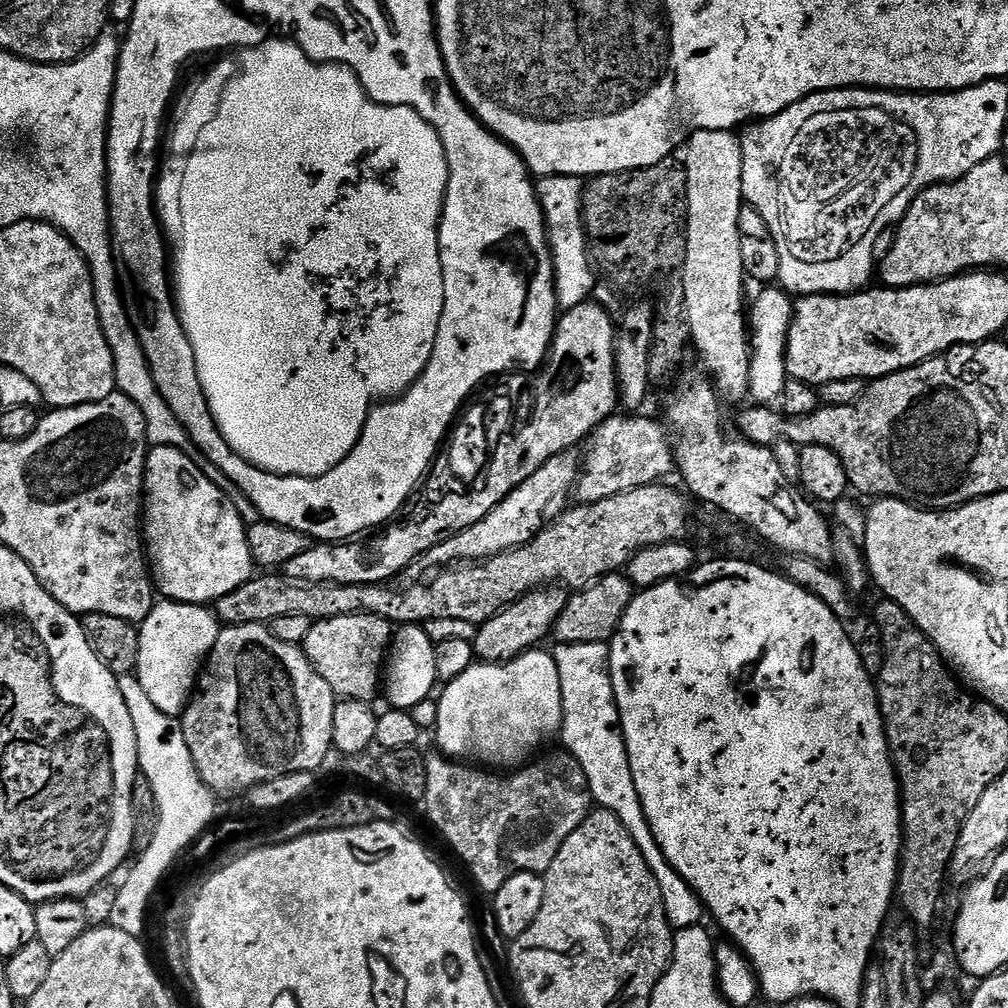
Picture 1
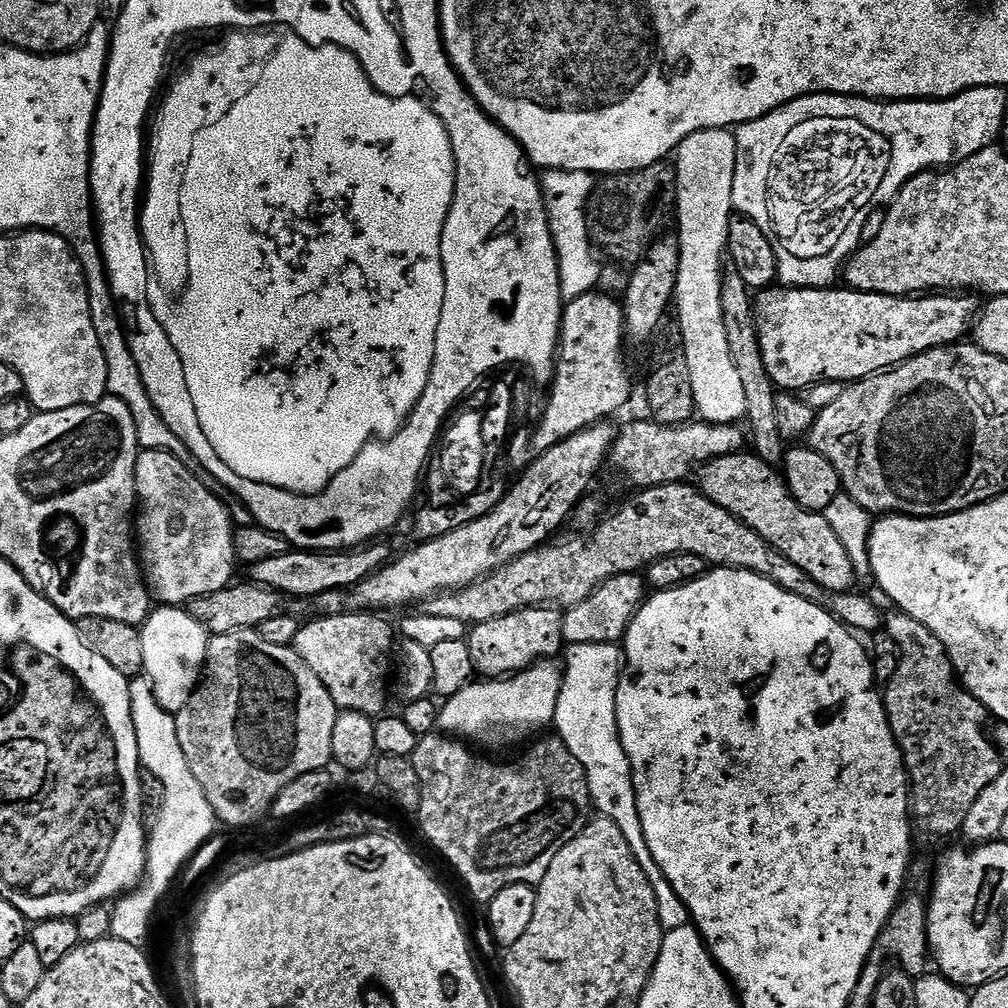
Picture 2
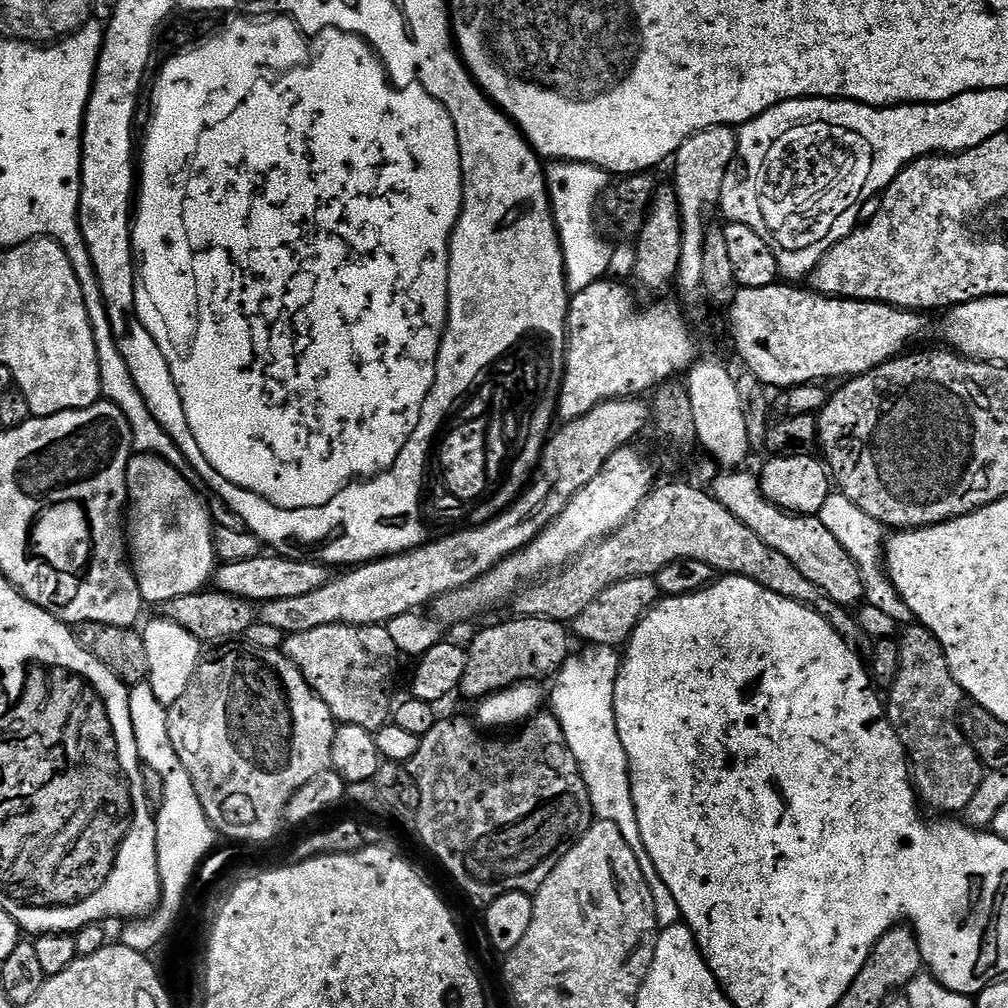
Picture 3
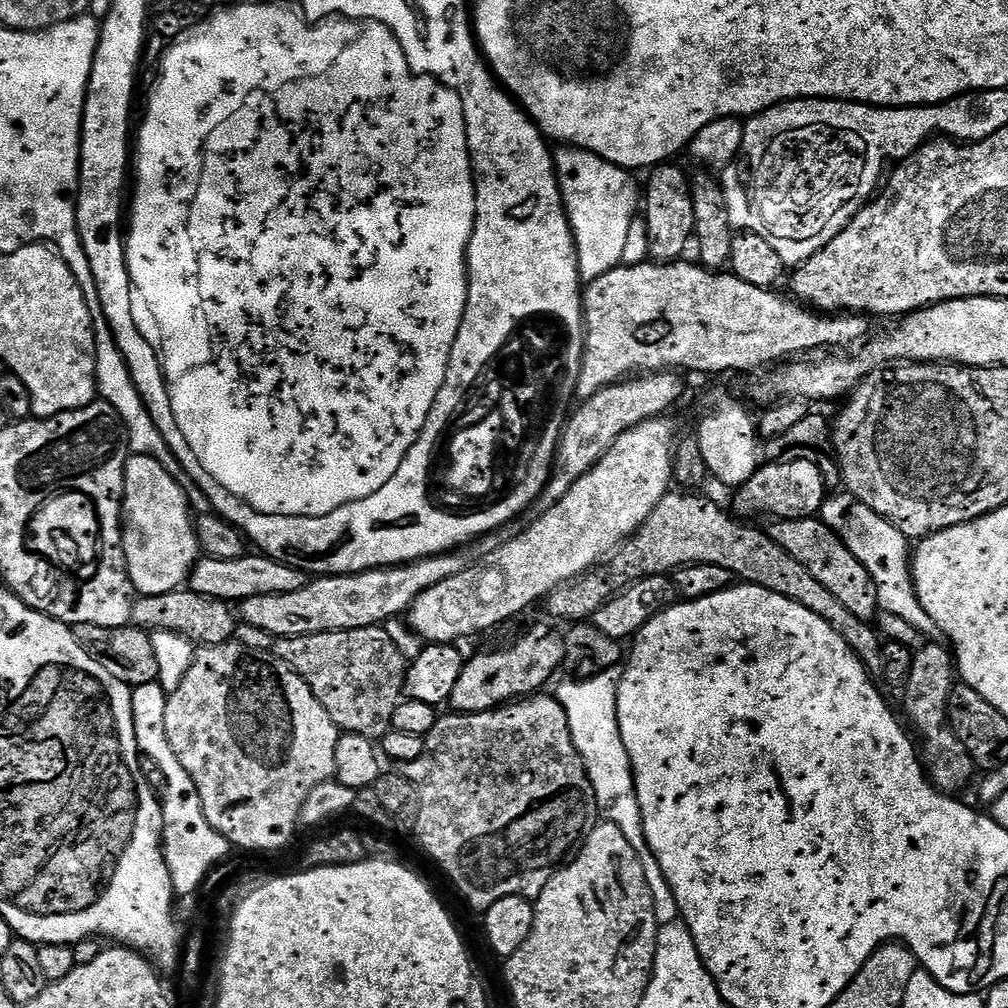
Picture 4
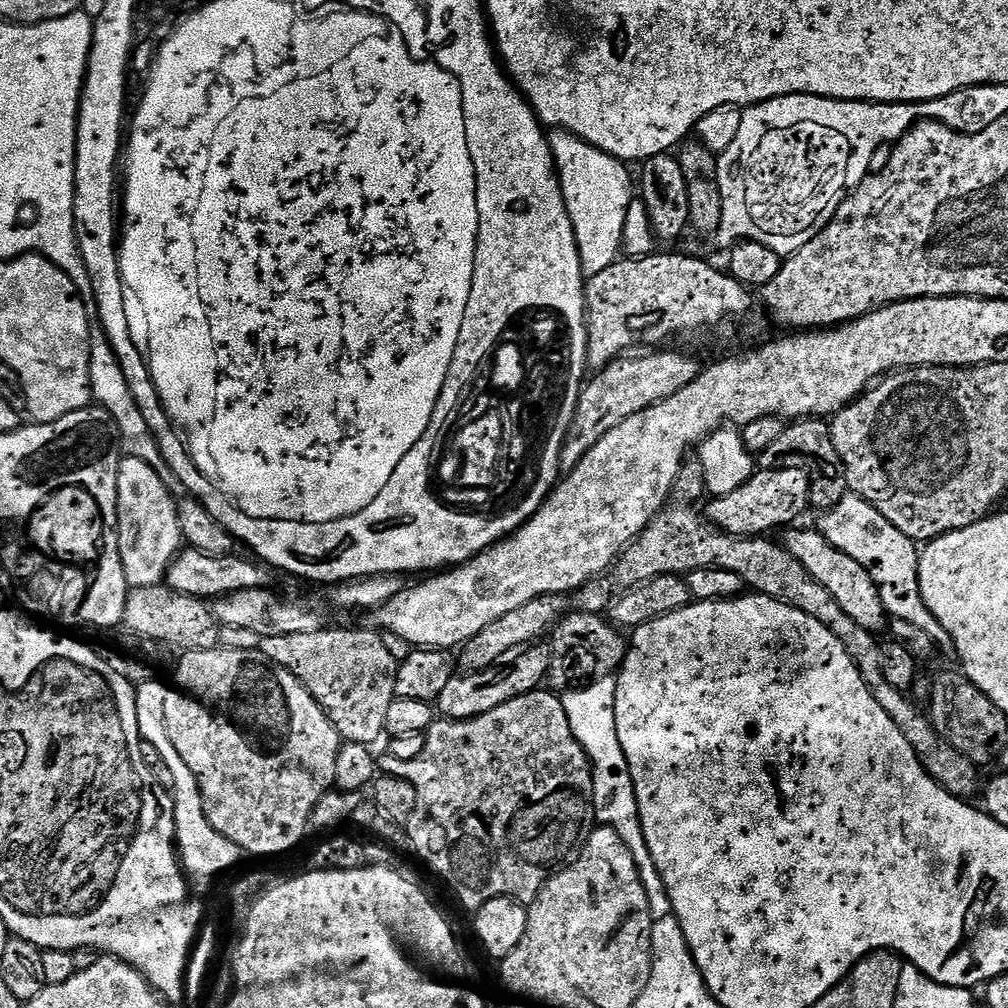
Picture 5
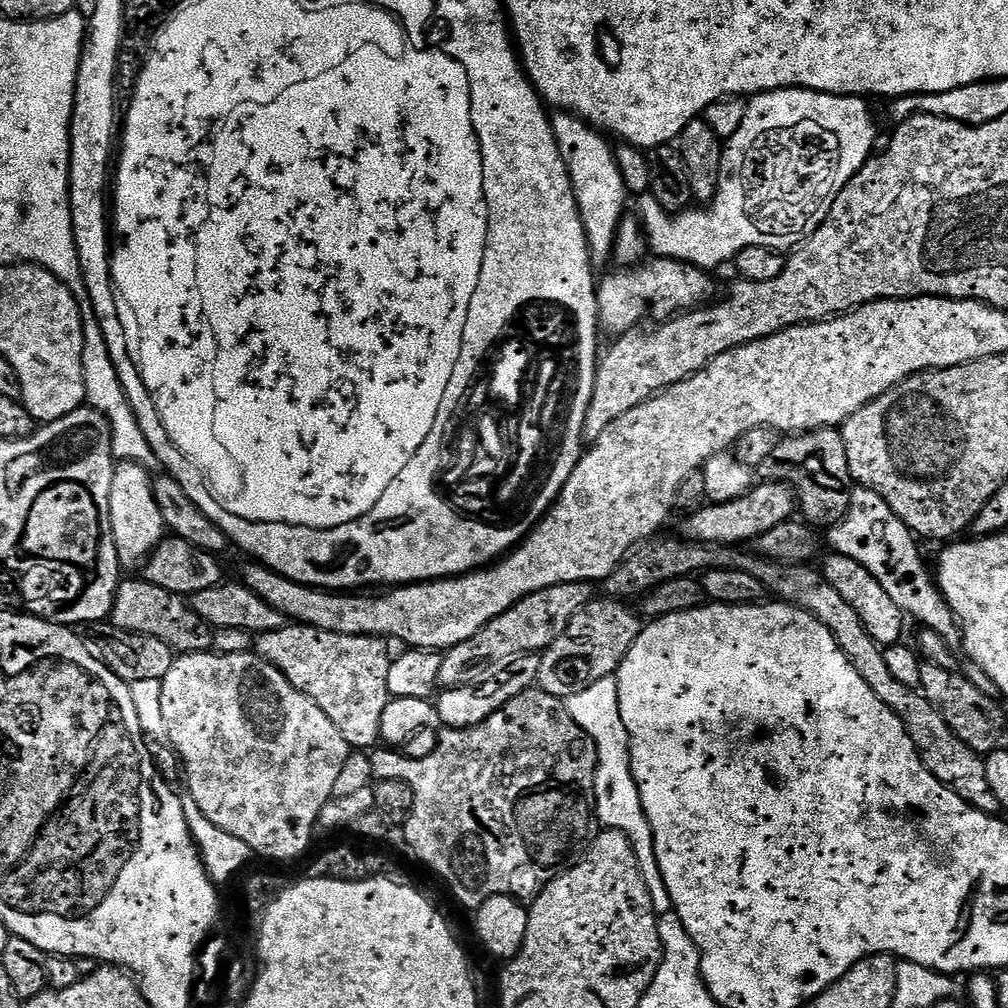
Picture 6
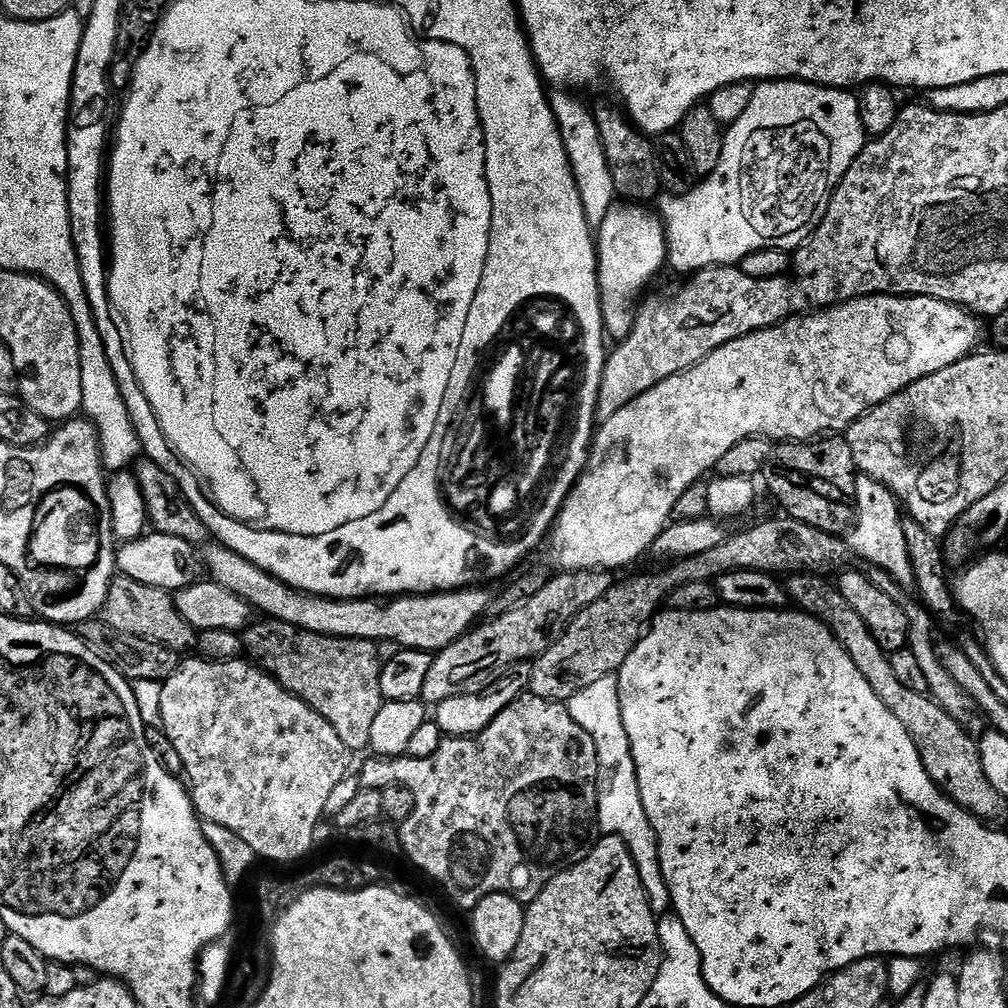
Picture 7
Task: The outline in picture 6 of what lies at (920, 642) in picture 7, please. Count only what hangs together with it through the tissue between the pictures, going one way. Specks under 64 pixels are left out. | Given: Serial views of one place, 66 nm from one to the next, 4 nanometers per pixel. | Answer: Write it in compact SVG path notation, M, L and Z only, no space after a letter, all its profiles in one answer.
M927 662L921 663L921 684L919 691L923 692L930 706L942 714L946 726L970 746L970 750L981 754L995 752L1001 747L1000 739L1004 736L1004 712L976 684L968 684L959 671L942 670L942 666L934 666Z

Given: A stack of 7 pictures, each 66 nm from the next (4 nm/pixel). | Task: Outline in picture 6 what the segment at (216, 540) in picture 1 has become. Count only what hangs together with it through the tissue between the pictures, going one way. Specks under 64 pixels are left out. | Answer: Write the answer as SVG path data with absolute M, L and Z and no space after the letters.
M134 462L117 463L114 470L114 486L110 490L110 526L114 530L114 546L118 550L121 569L132 574L143 569L148 557L164 543L166 527L162 510L155 500L153 473Z

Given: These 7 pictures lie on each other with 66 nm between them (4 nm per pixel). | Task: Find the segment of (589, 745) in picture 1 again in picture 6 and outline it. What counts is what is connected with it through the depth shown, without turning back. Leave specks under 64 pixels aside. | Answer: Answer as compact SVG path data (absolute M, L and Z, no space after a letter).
M607 676L594 686L586 686L578 694L567 697L570 718L578 722L581 730L591 738L596 747L596 819L605 829L620 832L632 844L640 863L642 878L652 895L652 905L658 914L672 911L672 899L666 890L666 882L660 873L654 850L652 827L642 810L636 779L632 773L632 754L628 743L628 731L622 722L618 706L618 686L615 676Z

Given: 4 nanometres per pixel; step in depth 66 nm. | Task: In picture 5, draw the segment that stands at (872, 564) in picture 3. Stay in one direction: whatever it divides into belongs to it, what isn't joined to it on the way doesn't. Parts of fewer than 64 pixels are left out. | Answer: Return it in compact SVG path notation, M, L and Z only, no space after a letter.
M853 492L844 496L838 507L825 511L821 516L819 522L816 522L817 529L836 549L849 554L866 567L878 586L879 596L888 614L893 619L913 622L914 626L921 627L935 641L939 653L955 661L959 655L952 634L930 612L922 596L920 550L917 543L906 538L876 507Z

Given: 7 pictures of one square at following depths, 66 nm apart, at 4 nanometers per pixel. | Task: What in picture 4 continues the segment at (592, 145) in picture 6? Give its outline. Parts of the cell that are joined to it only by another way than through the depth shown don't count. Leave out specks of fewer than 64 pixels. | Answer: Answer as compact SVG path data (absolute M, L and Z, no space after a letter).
M560 146L555 149L552 164L556 167L556 181L562 194L564 210L568 215L568 225L572 228L572 237L576 243L576 257L581 281L597 280L621 264L643 264L648 256L648 231L646 222L637 218L642 204L641 189L636 189L632 181L633 173L619 168L614 162L602 158L587 148Z

